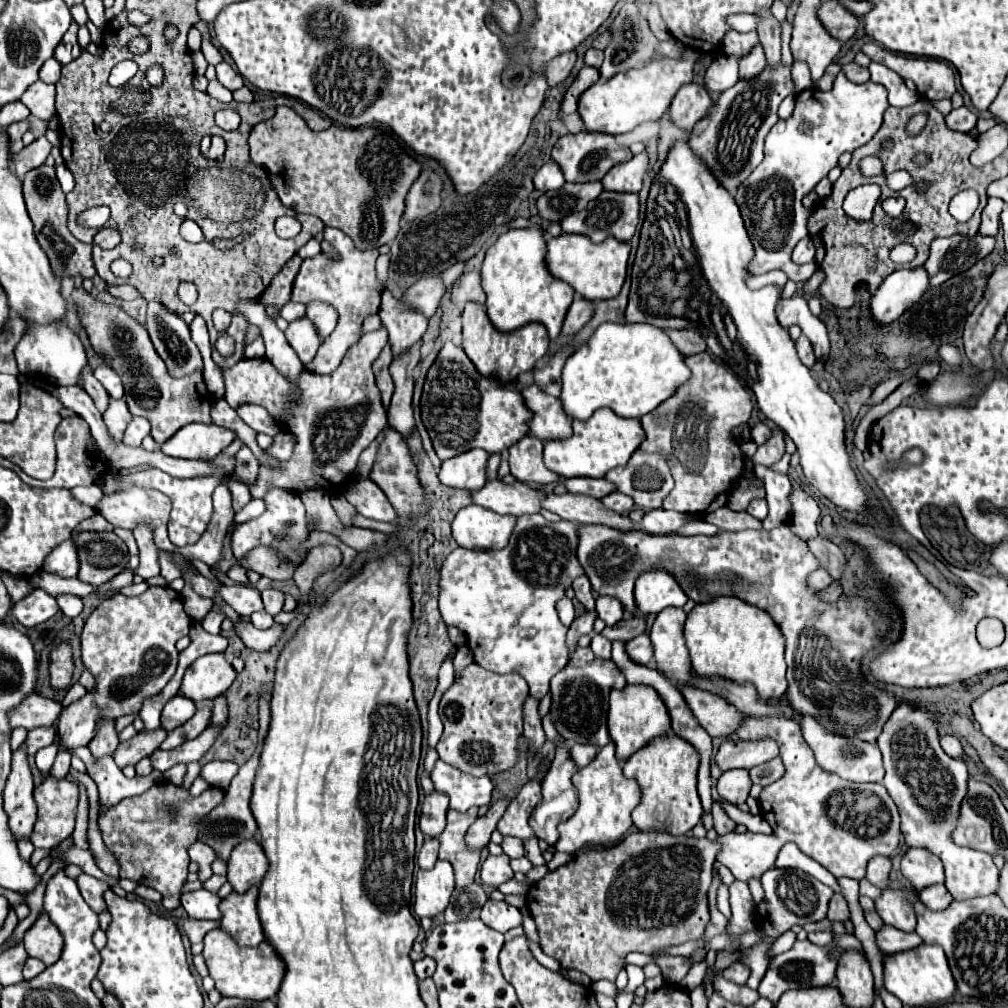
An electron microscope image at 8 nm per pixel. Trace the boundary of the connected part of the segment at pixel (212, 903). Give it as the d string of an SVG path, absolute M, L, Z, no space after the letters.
M205 888L185 892L181 896L181 906L185 908L187 916L195 920L219 920L221 918L221 912L217 908L219 902L221 898L215 892L209 892Z

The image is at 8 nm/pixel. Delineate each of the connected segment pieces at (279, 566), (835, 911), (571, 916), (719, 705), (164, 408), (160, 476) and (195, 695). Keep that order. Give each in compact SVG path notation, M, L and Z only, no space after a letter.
M259 546L251 550L245 560L241 560L241 566L259 572L261 576L273 578L273 580L287 580L293 576L293 566L281 558L277 558L277 550L269 546Z
M835 894L829 902L829 912L827 912L827 918L831 922L847 922L849 920L849 908L847 908L847 902L841 894Z
M633 830L611 848L593 846L589 850L579 850L571 862L547 872L547 876L537 884L531 884L527 892L527 908L537 924L541 950L555 958L563 970L579 970L593 982L615 982L627 952L655 952L667 946L699 940L709 922L707 890L719 852L721 844L707 838L673 836L663 830Z
M677 686L677 688L683 694L689 710L697 718L697 722L707 730L707 734L711 734L711 738L733 734L735 728L739 726L741 718L745 718L745 714L737 712L725 700L721 700L705 690L697 690L693 686Z
M82 286L74 288L71 296L81 308L81 322L89 334L93 350L101 354L105 362L113 366L123 378L123 386L127 392L125 402L129 406L129 412L135 416L143 416L151 422L151 436L159 446L169 440L179 428L191 422L211 422L209 410L213 396L209 392L203 392L205 382L201 372L185 378L171 378L165 362L155 352L147 330L137 320L127 316L117 306L93 300Z
M147 468L141 472L129 472L125 476L121 476L119 480L107 472L101 480L99 480L99 488L103 490L103 494L117 494L121 490L129 490L129 486L147 486L147 488L155 488L163 494L167 494L173 502L173 510L171 510L171 520L169 520L169 538L175 546L187 546L193 544L201 538L201 534L205 532L205 526L209 524L209 518L213 514L211 508L211 494L213 488L219 484L219 478L193 478L193 480L177 480L169 474L165 474L159 468Z
M205 654L197 658L185 672L181 692L193 702L221 696L235 680L235 668L223 654Z

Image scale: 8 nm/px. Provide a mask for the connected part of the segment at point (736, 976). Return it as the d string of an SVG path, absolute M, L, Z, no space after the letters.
M735 962L735 964L731 964L723 974L725 974L725 978L729 978L729 980L733 980L733 982L737 982L737 984L745 984L747 978L749 978L749 972L751 972L751 970L749 970L745 964Z

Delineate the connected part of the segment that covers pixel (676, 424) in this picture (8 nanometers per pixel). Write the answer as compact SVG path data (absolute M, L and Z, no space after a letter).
M695 354L685 358L687 366L691 368L693 376L687 384L683 384L673 398L665 400L661 406L653 410L653 414L645 414L641 418L643 430L647 432L645 442L639 446L641 450L649 454L663 454L669 462L669 470L675 480L675 488L669 492L669 496L663 502L665 510L677 510L677 512L695 512L695 514L709 514L721 506L727 504L729 494L733 490L733 484L741 478L745 468L745 454L741 452L741 446L733 440L733 428L745 424L751 418L751 396L740 378L733 374L733 370L721 362L717 362L707 354Z

